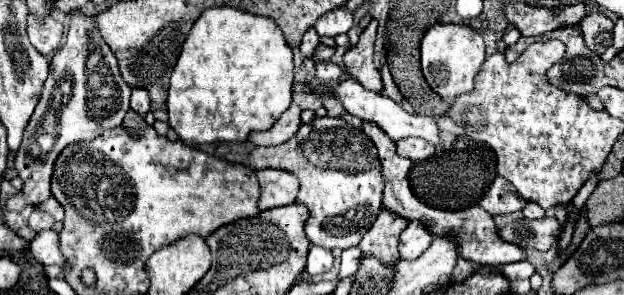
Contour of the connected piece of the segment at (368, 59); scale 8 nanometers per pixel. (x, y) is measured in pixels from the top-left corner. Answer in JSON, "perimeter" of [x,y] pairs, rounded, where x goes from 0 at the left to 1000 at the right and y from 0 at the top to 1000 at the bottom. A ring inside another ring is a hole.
{"perimeter":[[[596,61],[593,88],[580,102],[577,142],[554,169],[551,183],[551,231],[554,244],[583,298],[596,312],[612,312],[615,285],[609,264],[609,244],[599,231],[596,176],[599,176],[599,136],[603,136],[603,88],[606,75]]]}

